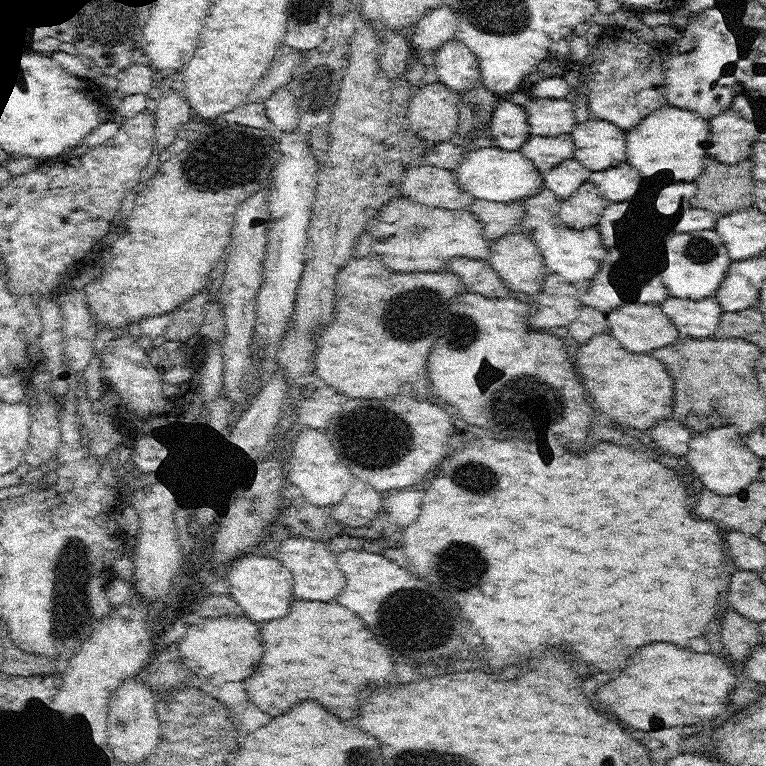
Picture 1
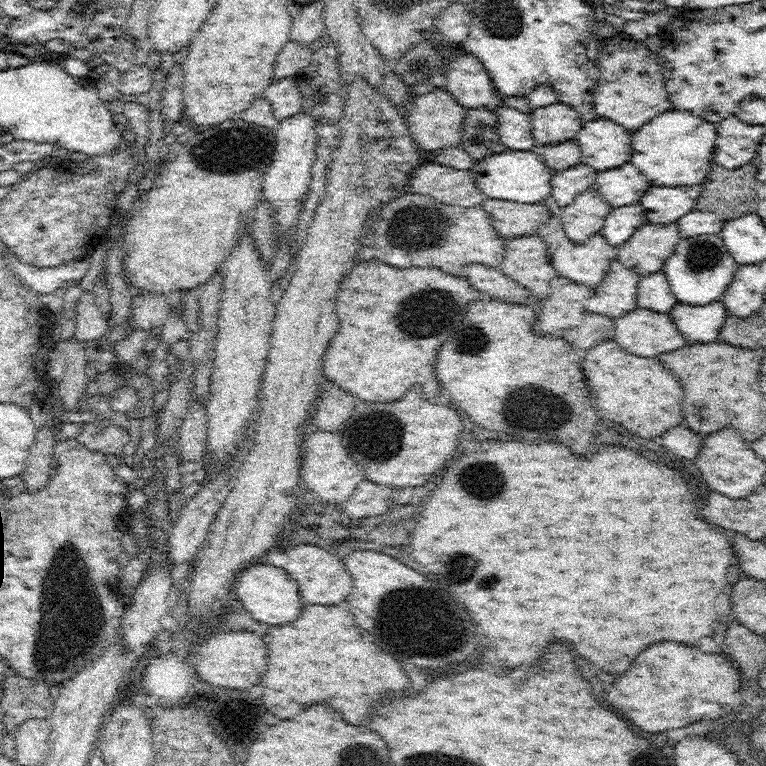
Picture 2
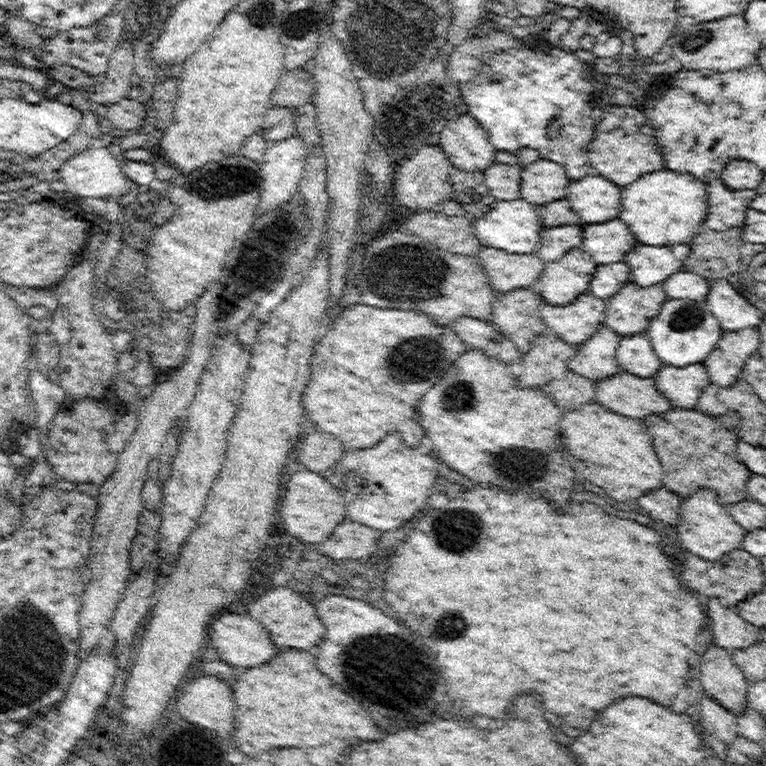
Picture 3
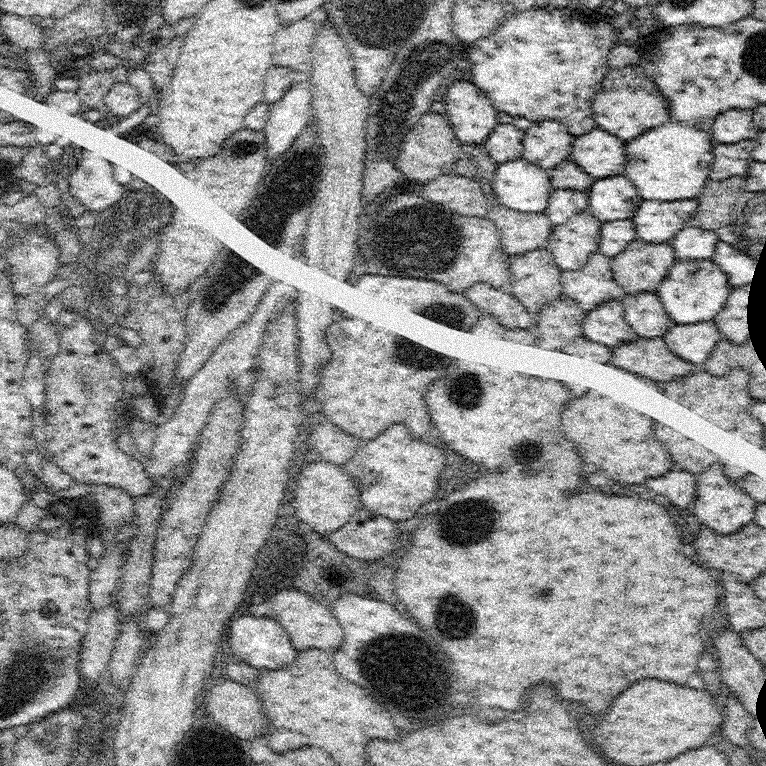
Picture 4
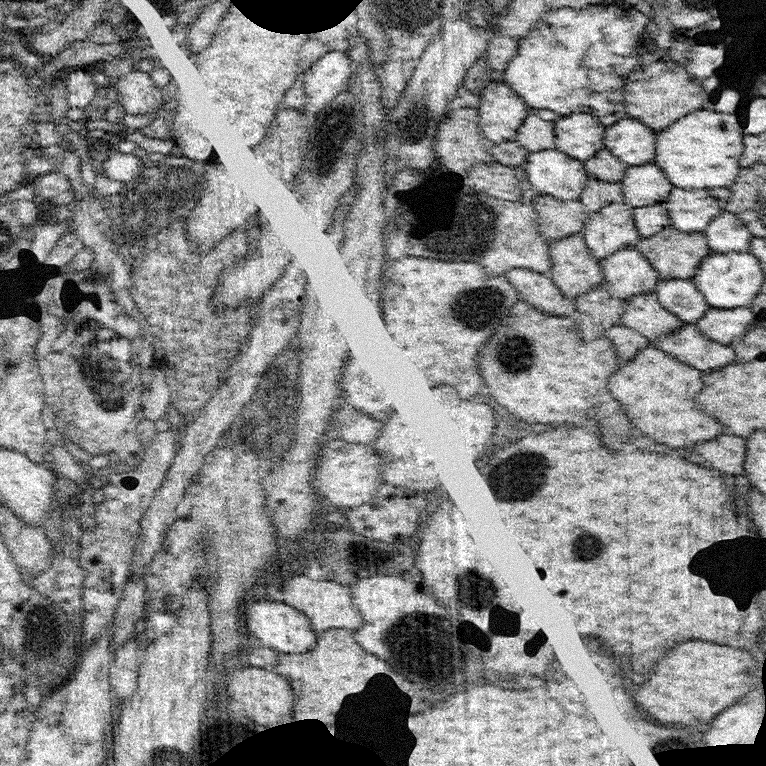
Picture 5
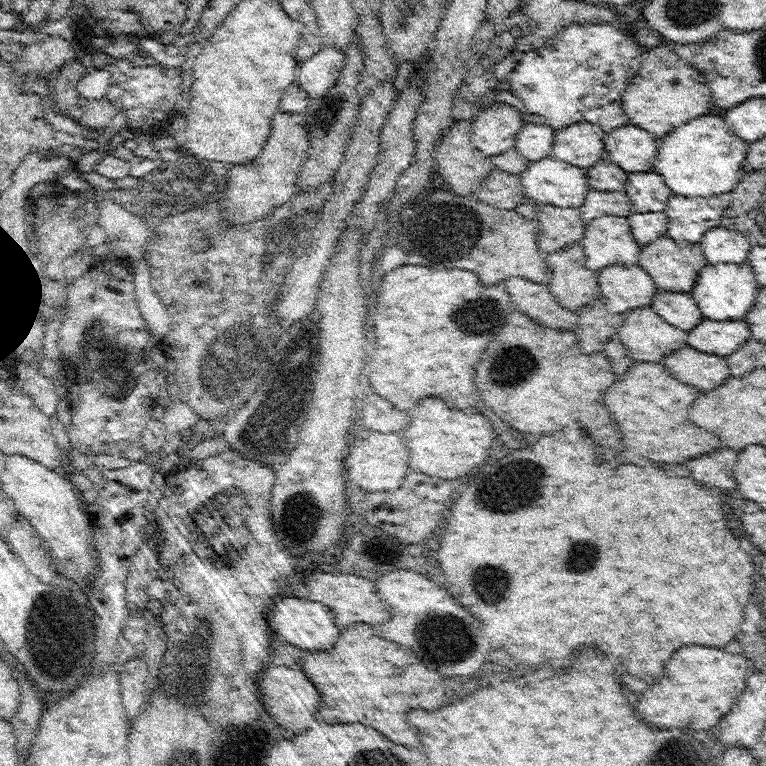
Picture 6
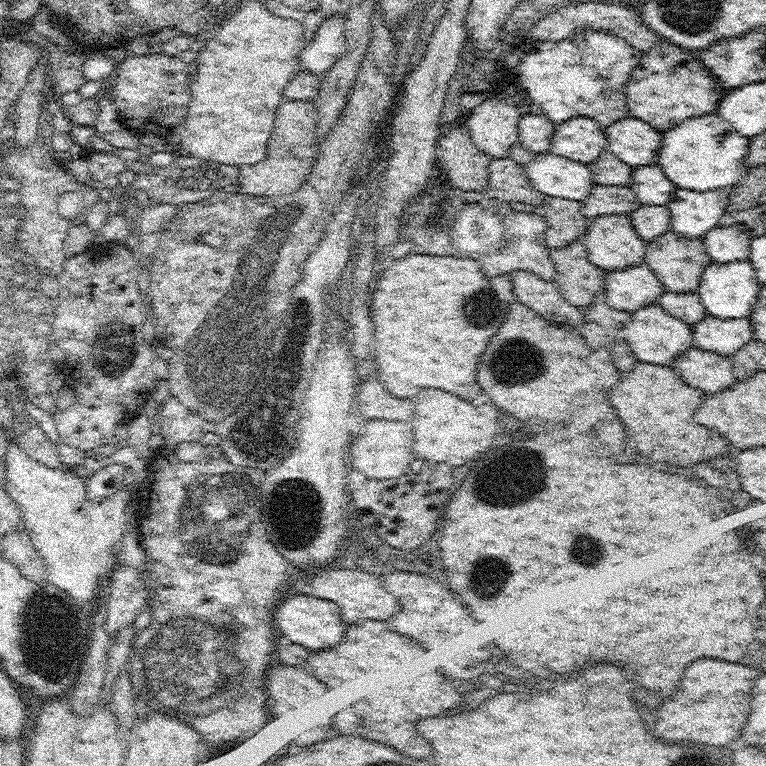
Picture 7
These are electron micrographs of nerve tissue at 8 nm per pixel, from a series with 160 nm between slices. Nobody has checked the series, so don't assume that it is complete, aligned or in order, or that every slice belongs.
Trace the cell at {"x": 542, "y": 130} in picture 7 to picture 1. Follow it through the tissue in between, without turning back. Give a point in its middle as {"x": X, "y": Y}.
{"x": 511, "y": 129}

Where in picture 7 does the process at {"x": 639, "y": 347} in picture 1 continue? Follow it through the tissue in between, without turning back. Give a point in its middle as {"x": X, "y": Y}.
{"x": 712, "y": 374}

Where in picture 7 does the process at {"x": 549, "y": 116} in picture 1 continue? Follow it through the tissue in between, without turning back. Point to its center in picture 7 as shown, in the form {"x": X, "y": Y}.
{"x": 582, "y": 139}

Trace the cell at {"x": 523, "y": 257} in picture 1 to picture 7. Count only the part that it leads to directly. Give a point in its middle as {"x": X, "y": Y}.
{"x": 581, "y": 279}

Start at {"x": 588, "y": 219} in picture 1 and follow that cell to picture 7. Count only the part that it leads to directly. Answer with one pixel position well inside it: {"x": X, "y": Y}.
{"x": 613, "y": 243}

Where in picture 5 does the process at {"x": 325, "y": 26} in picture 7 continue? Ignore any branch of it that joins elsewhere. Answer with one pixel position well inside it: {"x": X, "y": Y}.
{"x": 326, "y": 80}

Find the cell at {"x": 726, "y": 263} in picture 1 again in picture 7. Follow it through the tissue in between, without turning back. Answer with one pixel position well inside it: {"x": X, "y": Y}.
{"x": 731, "y": 292}

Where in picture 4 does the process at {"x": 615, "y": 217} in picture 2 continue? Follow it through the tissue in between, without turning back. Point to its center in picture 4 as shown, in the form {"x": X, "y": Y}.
{"x": 615, "y": 236}

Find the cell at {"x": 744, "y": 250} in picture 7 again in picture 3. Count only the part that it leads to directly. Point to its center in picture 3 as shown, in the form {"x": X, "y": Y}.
{"x": 685, "y": 285}

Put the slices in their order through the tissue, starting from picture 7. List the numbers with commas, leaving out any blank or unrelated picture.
7, 6, 5, 4, 3, 2, 1

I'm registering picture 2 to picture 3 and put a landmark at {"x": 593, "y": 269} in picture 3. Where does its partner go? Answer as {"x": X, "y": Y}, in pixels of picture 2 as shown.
{"x": 612, "y": 215}

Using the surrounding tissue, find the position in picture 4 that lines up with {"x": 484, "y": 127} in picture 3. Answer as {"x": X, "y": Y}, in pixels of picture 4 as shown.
{"x": 481, "y": 83}

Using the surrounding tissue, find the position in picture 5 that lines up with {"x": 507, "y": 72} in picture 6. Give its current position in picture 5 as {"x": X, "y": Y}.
{"x": 514, "y": 67}

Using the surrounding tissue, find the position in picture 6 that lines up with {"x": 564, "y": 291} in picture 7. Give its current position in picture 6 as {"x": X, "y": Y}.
{"x": 568, "y": 300}

